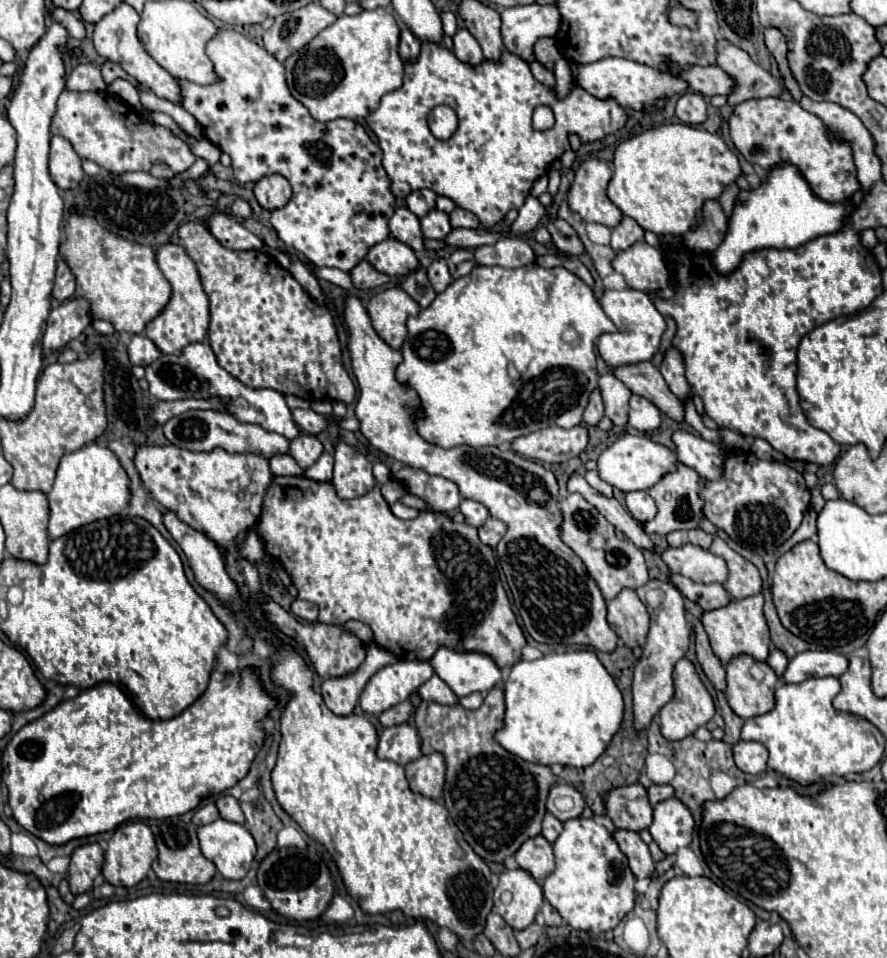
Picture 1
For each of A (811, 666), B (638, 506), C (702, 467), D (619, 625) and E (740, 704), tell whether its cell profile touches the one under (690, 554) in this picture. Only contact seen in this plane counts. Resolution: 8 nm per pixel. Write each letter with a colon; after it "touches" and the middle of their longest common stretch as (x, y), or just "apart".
A: apart
B: apart
C: apart
D: apart
E: apart

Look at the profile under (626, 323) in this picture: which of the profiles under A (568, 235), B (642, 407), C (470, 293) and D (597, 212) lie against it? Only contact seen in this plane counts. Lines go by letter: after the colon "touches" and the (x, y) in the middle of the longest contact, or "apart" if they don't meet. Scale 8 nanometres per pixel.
A: apart
B: apart
C: touches (609, 318)
D: apart

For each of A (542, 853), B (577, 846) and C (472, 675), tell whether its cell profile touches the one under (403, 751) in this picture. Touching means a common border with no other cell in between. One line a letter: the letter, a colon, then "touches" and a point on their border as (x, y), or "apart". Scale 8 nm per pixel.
A: apart
B: apart
C: apart

